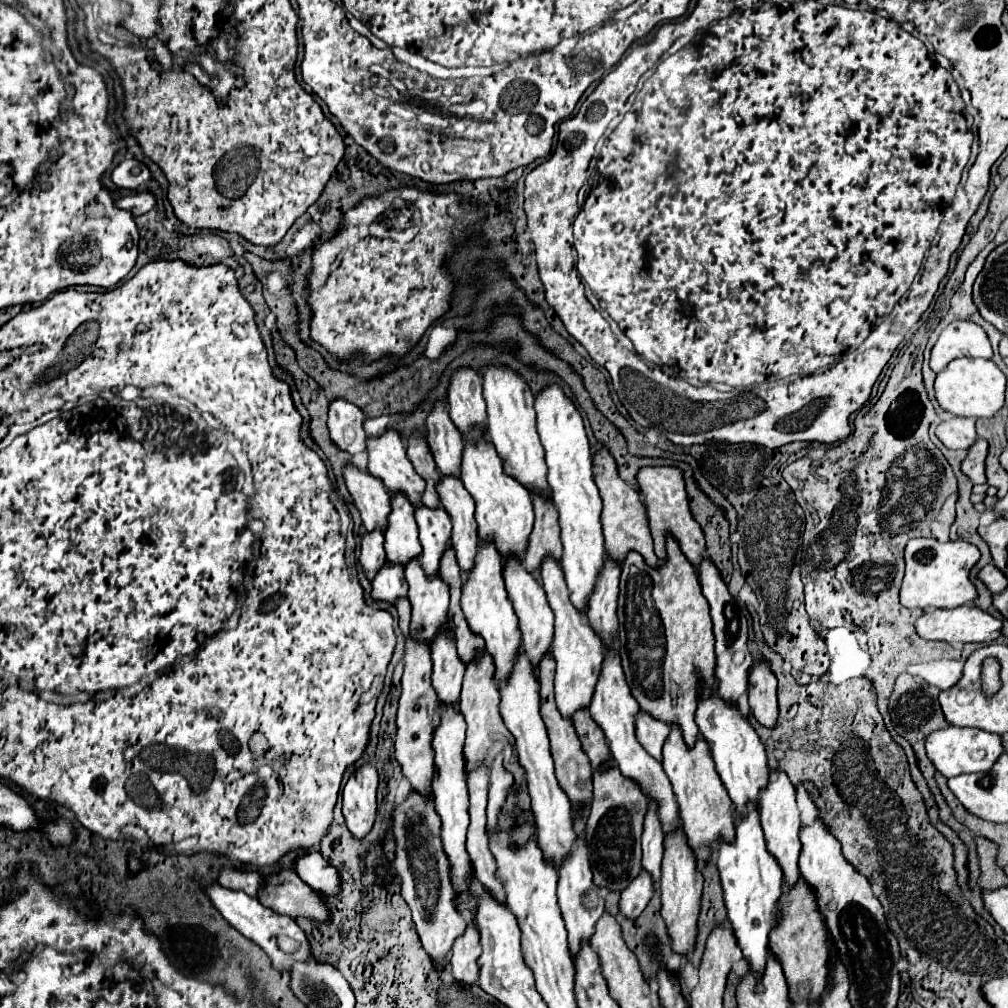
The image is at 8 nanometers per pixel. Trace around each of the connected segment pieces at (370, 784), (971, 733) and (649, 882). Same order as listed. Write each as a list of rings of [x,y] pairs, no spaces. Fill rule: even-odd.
[[[365,764],[361,770],[351,774],[349,782],[343,788],[343,816],[349,832],[357,840],[363,840],[373,828],[377,812],[377,782],[379,778],[375,766]]]
[[[947,726],[931,732],[925,740],[925,748],[927,748],[929,760],[947,778],[969,774],[969,772],[985,772],[997,762],[997,756],[1003,754],[1001,736],[979,728],[959,728],[959,726]]]
[[[643,868],[639,876],[631,880],[629,886],[621,892],[621,902],[619,902],[621,914],[627,918],[637,918],[647,906],[647,902],[653,898],[653,894],[655,894],[655,880]]]

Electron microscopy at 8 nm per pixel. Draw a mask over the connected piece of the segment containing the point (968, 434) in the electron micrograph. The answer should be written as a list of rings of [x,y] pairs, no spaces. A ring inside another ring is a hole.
[[[951,418],[949,422],[941,422],[935,434],[947,448],[971,448],[977,440],[973,418]]]

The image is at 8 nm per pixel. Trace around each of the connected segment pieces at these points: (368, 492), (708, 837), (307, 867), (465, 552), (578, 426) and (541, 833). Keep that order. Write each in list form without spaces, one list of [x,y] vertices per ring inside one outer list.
[[[345,462],[343,466],[343,478],[347,484],[349,494],[353,496],[355,506],[361,512],[363,526],[367,530],[387,526],[387,514],[389,514],[389,496],[381,480],[371,476],[367,470],[361,470],[353,462]]]
[[[671,724],[671,732],[663,744],[661,764],[673,786],[675,800],[679,804],[679,816],[683,822],[685,836],[689,840],[689,846],[695,850],[701,868],[705,860],[711,856],[711,848],[701,848],[701,846],[715,844],[719,836],[725,836],[725,840],[733,840],[733,816],[735,816],[733,802],[727,796],[727,790],[715,770],[711,748],[705,738],[697,740],[693,748],[689,748],[681,736],[681,728],[677,724]]]
[[[319,852],[305,854],[297,860],[297,874],[299,878],[309,884],[313,890],[321,892],[323,896],[339,896],[341,892],[341,874],[335,866],[331,866]]]
[[[441,476],[435,488],[441,506],[449,512],[453,520],[451,544],[455,548],[459,568],[463,572],[469,572],[477,550],[477,522],[473,516],[473,496],[465,492],[465,486],[457,476]]]
[[[547,384],[537,392],[535,412],[537,412],[537,432],[545,448],[545,462],[549,470],[547,482],[553,492],[553,502],[559,510],[561,542],[563,542],[561,568],[565,572],[567,588],[571,592],[571,602],[577,608],[585,610],[589,606],[589,596],[593,594],[597,574],[605,560],[603,532],[599,522],[601,498],[591,474],[589,440],[585,436],[585,426],[581,414],[577,412],[577,406],[573,404],[571,398],[565,396],[561,386]]]
[[[523,648],[517,652],[513,668],[509,676],[499,684],[499,694],[501,694],[501,704],[499,712],[509,728],[513,732],[515,742],[517,742],[517,754],[519,754],[519,764],[525,770],[525,780],[527,780],[527,790],[531,796],[531,808],[535,814],[537,822],[537,836],[539,836],[539,846],[543,854],[549,860],[555,860],[555,866],[561,864],[561,858],[569,848],[573,846],[575,830],[571,824],[571,802],[557,784],[555,772],[553,772],[553,758],[549,754],[549,740],[545,732],[543,718],[539,714],[539,680],[535,676],[535,668],[531,660],[523,654]]]

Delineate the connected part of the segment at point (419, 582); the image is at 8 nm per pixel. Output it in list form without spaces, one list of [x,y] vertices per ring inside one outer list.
[[[419,558],[405,566],[405,578],[409,582],[409,602],[413,606],[411,634],[417,640],[431,644],[435,634],[447,620],[449,584],[437,572],[437,576],[425,576]]]

